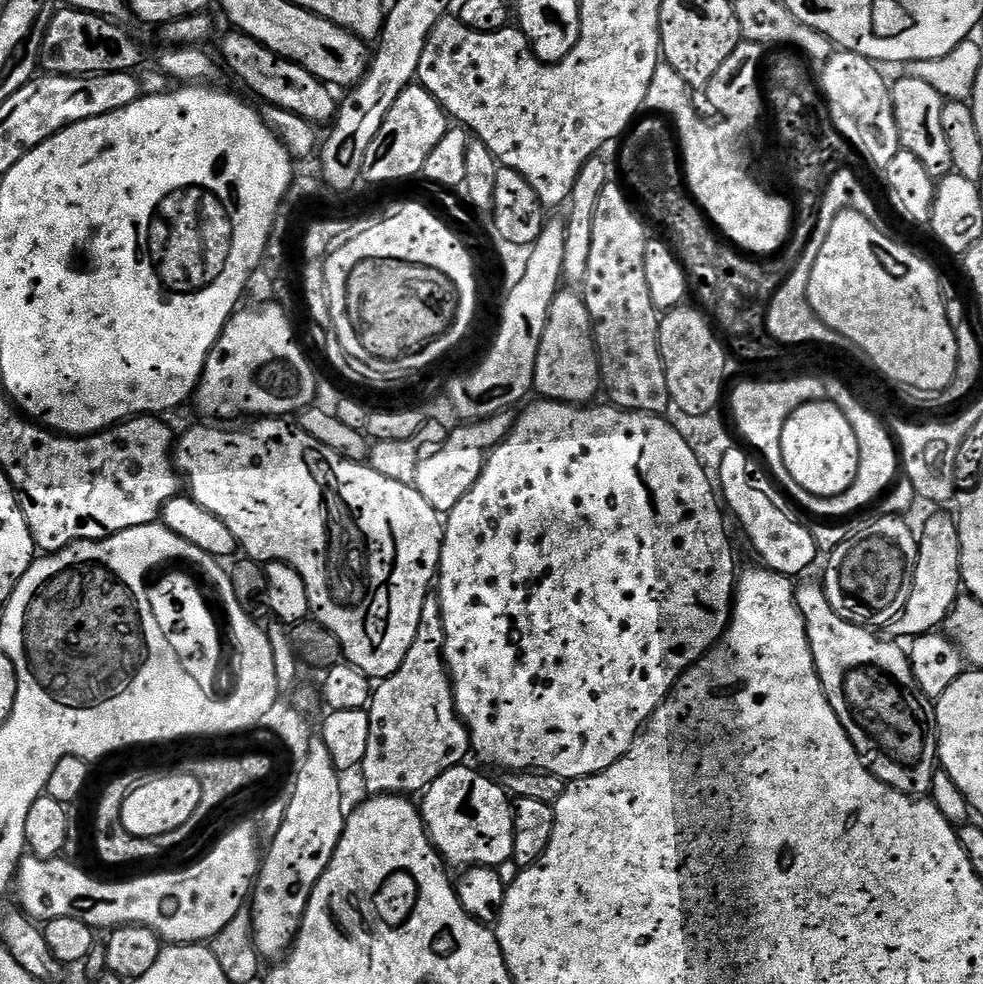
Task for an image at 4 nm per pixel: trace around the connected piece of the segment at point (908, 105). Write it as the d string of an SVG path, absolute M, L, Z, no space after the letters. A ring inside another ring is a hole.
M907 74L901 76L901 80L893 79L890 84L900 147L903 151L916 155L933 180L938 182L943 176L953 175L950 145L946 143L946 133L942 131L942 110L946 101L938 94L938 90L921 79Z

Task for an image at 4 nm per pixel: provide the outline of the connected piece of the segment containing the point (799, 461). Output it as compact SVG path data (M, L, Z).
M827 399L798 406L782 430L782 458L790 478L815 496L841 496L856 481L859 466L858 441L846 414Z

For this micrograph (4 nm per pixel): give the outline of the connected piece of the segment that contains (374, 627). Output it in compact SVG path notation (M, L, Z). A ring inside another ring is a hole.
M256 418L245 426L241 432L231 432L228 428L219 428L219 423L216 422L200 422L204 424L196 424L193 428L188 428L184 433L179 433L178 439L174 444L174 463L176 471L180 473L183 483L186 485L187 495L192 497L194 502L198 502L198 506L202 506L206 510L210 510L210 514L214 514L218 518L222 518L222 522L226 522L226 527L229 528L230 534L234 534L239 551L243 553L249 560L259 561L260 564L267 566L273 560L289 564L294 570L298 570L298 574L302 574L302 582L306 582L306 598L310 598L310 613L314 620L330 630L343 648L343 659L347 663L352 664L358 670L362 670L373 681L379 682L385 680L388 676L399 670L402 666L402 658L406 658L406 650L410 650L411 644L414 642L414 634L418 634L418 622L422 618L422 606L426 602L426 598L433 591L434 581L437 579L440 570L440 555L442 554L442 542L444 541L444 525L445 521L442 519L441 513L434 510L434 506L430 506L430 502L426 502L426 498L422 498L422 494L418 494L416 487L410 484L403 484L402 482L394 482L394 478L385 478L382 474L378 474L378 470L374 470L367 462L359 464L358 462L350 462L346 458L342 458L334 450L330 450L330 446L322 446L322 442L318 442L318 438L310 438L310 434L306 434L295 423L289 422L284 418Z

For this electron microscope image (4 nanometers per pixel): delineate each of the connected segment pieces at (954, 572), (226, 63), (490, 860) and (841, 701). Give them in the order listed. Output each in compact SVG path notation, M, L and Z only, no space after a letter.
M939 510L926 523L916 546L916 569L912 579L910 598L900 615L890 625L891 635L896 638L908 636L915 638L925 636L927 632L935 632L948 619L956 600L962 594L960 579L960 563L962 562L962 546L960 531L955 519L944 510Z
M232 30L229 33L220 44L219 59L223 67L227 71L229 68L254 95L261 96L265 105L298 114L306 118L306 122L317 126L328 126L335 121L338 96L335 96L337 93L323 80L317 80L316 76L310 74L310 70L306 70L301 64L295 64L266 50L244 32Z
M461 766L446 770L428 788L424 789L418 807L428 829L428 836L437 852L444 857L449 865L457 864L457 869L466 868L495 868L502 862L512 859L514 850L514 811L513 801L504 791L503 783L491 780L480 772L475 772L469 766Z
M819 583L804 584L795 589L796 605L804 616L810 650L814 654L816 673L824 687L826 698L838 714L850 742L868 769L886 786L907 796L924 798L932 791L932 779L938 771L936 750L936 710L933 701L920 689L914 678L909 653L899 648L892 638L883 640L880 634L863 624L851 624L842 619L830 606L823 587Z

